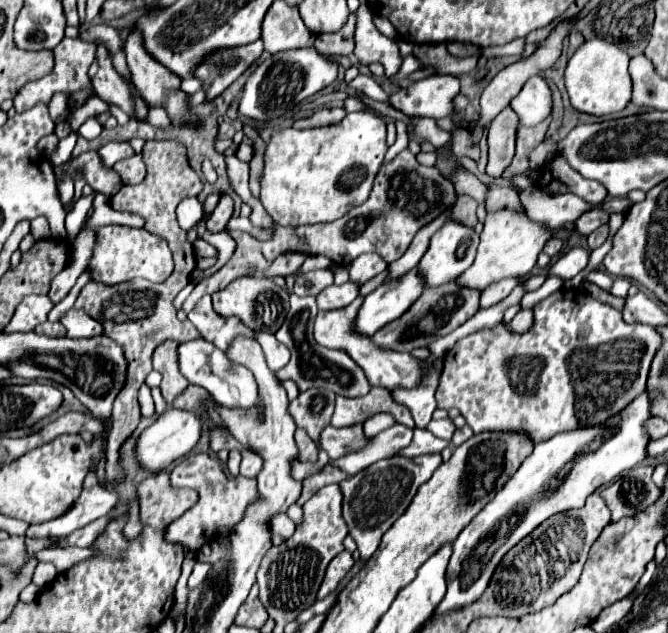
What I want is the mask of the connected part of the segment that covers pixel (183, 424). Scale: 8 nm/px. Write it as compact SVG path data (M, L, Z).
M168 409L138 439L136 455L138 455L140 467L144 471L162 471L162 469L166 469L172 461L188 455L194 449L194 445L200 439L200 431L202 431L202 423L200 423L200 419L194 411Z

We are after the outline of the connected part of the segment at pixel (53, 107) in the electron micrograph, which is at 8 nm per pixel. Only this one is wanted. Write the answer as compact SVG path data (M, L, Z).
M54 93L54 97L48 103L50 109L50 117L54 123L62 123L68 119L70 115L70 107L68 107L68 93Z

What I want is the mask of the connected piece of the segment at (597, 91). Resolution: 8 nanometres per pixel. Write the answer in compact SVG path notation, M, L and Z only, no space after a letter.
M598 37L586 41L568 61L566 75L564 75L572 107L580 113L588 113L596 117L622 111L630 103L630 95L632 95L628 61L630 57L610 41L604 41Z

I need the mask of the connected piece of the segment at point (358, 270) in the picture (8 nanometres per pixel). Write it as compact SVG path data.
M364 253L364 255L360 255L358 259L354 259L348 265L350 281L352 283L358 283L360 281L360 285L364 285L372 277L380 275L382 271L386 271L386 267L388 267L388 263L378 253Z

